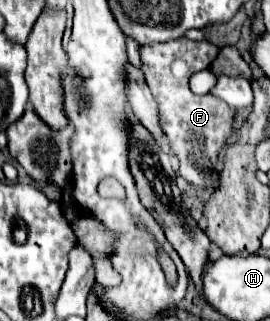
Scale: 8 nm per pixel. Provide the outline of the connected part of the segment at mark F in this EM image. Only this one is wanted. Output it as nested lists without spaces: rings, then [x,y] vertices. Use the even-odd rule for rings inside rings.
[[[186,37],[140,49],[146,83],[160,105],[162,131],[170,139],[170,147],[180,159],[178,175],[188,183],[206,187],[210,191],[216,187],[216,177],[212,177],[212,173],[218,163],[218,153],[232,135],[234,113],[226,107],[226,103],[212,95],[194,95],[188,87],[188,79],[194,71],[208,69],[216,57],[216,51],[216,45],[210,41],[190,41]]]

